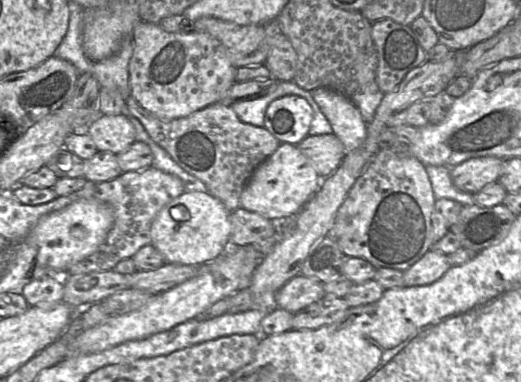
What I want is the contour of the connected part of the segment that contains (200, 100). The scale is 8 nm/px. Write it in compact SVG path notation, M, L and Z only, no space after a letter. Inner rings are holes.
M140 20L135 25L132 38L130 95L162 120L186 117L218 103L235 83L238 68L231 64L222 44L205 33L169 33L159 24Z

